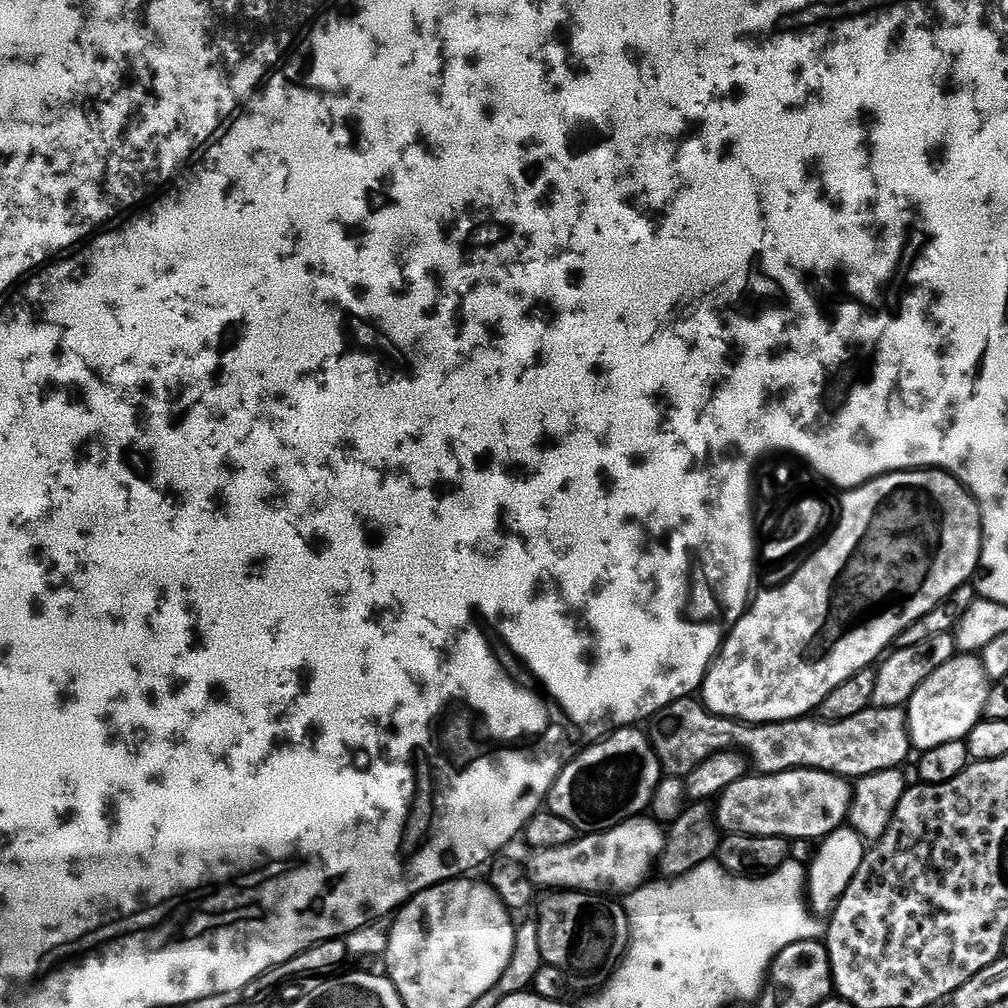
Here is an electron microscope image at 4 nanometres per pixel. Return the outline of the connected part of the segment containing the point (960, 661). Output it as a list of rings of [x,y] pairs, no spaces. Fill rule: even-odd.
[[[956,654],[942,666],[938,666],[914,690],[914,694],[906,702],[908,718],[908,739],[913,749],[921,753],[942,746],[943,743],[964,740],[970,734],[970,706],[981,706],[970,702],[972,692],[988,694],[988,690],[980,690],[976,686],[976,672],[970,672],[970,654]]]

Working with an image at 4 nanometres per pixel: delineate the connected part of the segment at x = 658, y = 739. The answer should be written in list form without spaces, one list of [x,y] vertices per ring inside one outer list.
[[[703,706],[675,712],[661,715],[660,725],[650,732],[652,748],[660,760],[661,769],[667,775],[669,772],[672,776],[687,778],[701,762],[715,752],[734,750],[738,747],[747,753],[755,771],[760,774],[788,772],[791,768],[814,768],[816,718],[783,720],[777,724],[746,724],[714,716]]]

